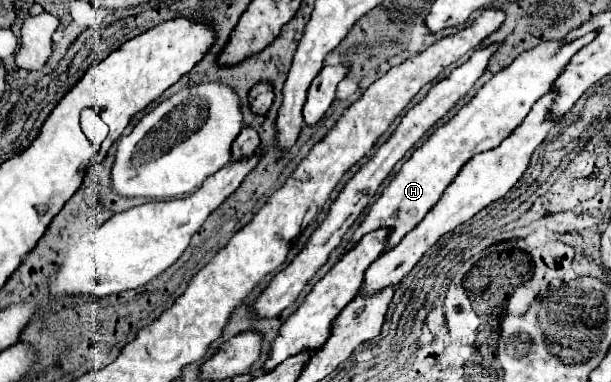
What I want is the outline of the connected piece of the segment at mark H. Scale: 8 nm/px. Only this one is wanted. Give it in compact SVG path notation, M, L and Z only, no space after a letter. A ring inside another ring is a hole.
M586 34L570 44L558 42L544 42L524 54L520 54L508 68L494 74L478 92L476 96L466 102L458 114L444 126L436 128L434 134L414 150L412 158L406 160L400 168L400 172L394 176L394 180L384 188L382 196L372 204L366 220L360 224L360 228L352 234L348 240L344 252L354 248L358 240L378 228L388 230L388 248L390 250L396 242L400 242L426 214L428 210L440 200L442 192L448 188L448 184L456 178L460 168L478 152L486 152L496 148L504 138L508 138L516 126L522 124L530 108L536 104L540 96L548 92L552 82L560 76L564 66L570 62L570 58L586 46L594 34Z

